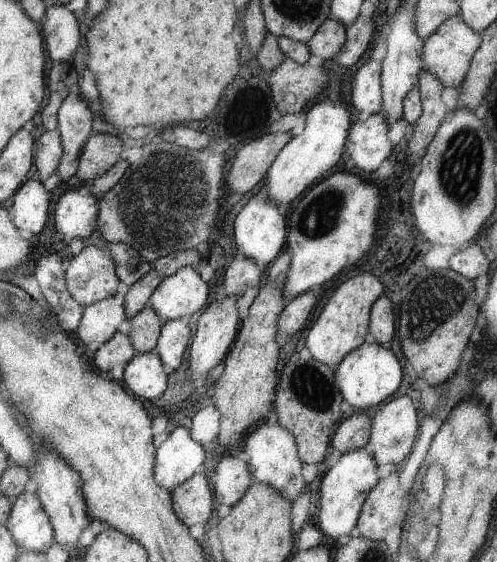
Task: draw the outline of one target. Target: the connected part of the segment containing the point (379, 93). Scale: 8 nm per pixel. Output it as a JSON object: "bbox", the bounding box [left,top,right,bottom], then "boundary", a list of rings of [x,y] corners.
{"bbox":[352,59,383,116],"boundary":[[[370,59],[352,77],[352,104],[363,116],[380,113],[383,106],[382,63]]]}

